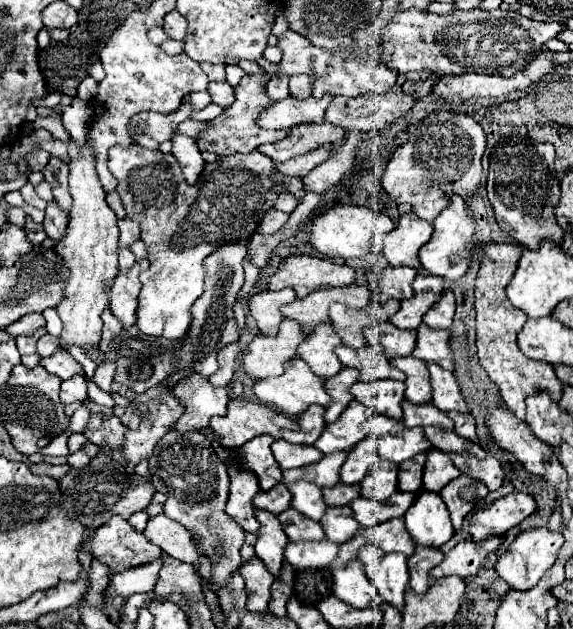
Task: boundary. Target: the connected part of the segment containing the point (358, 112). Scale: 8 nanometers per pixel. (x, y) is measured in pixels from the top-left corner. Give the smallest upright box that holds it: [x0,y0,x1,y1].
[324,83,414,131]

